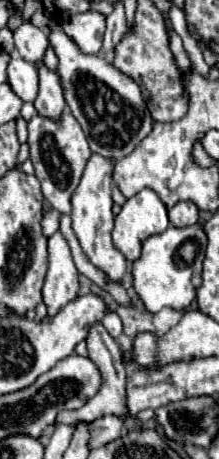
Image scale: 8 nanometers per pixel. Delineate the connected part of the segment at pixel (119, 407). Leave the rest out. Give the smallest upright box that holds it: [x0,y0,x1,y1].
[53,324,129,426]

